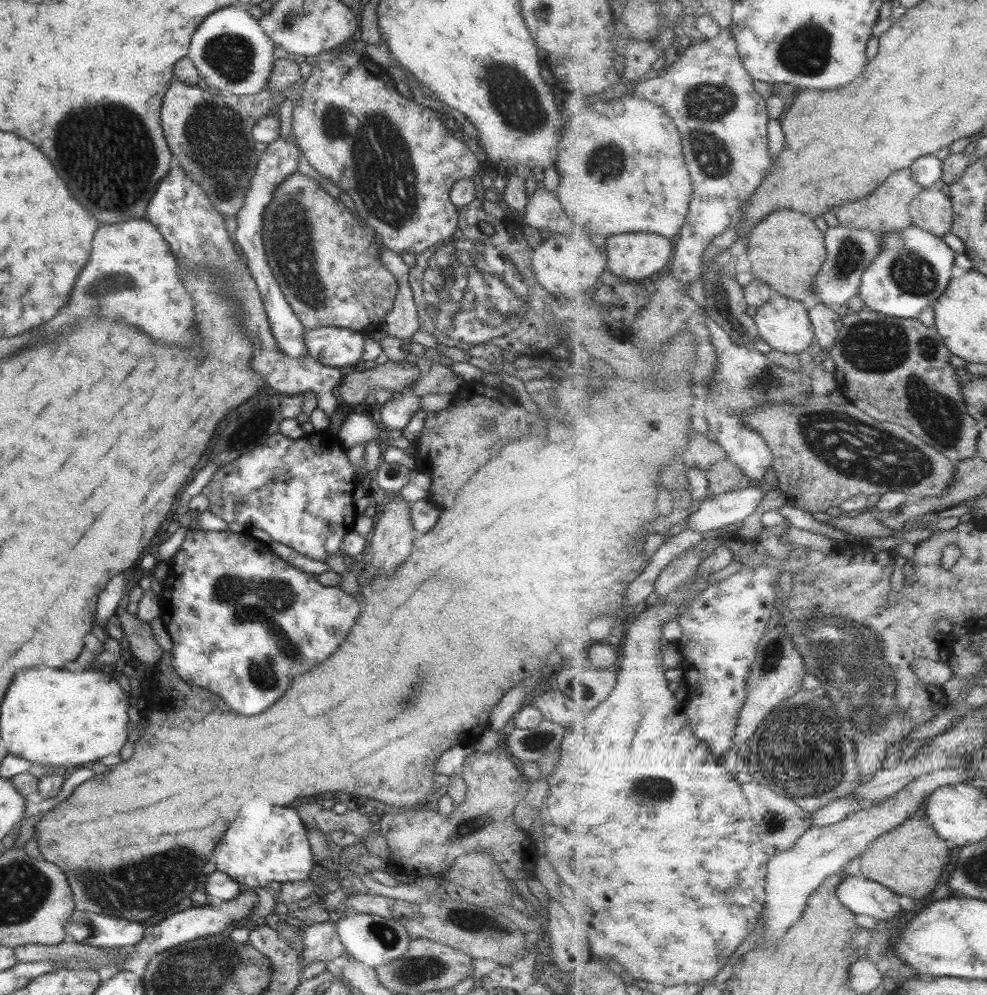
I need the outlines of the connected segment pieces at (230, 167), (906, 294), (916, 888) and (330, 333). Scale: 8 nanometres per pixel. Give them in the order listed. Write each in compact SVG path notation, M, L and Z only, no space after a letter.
M177 79L170 81L159 106L164 139L174 164L199 184L217 212L236 216L242 207L243 195L262 153L253 147L252 125L258 118L272 114L272 107L279 106L287 97L288 88L278 93L263 88L254 95L212 95Z
M914 225L901 231L891 230L889 233L881 234L881 236L883 236L883 241L881 241L880 255L862 274L859 296L864 306L878 314L903 319L918 319L919 314L929 304L937 303L940 296L950 286L951 270L956 265L954 262L958 255L942 241L941 237Z
M909 817L902 825L871 842L871 846L859 857L859 872L869 880L883 883L897 894L912 899L925 898L943 880L943 874L948 878L950 870L945 866L951 862L949 845L926 818L916 820Z
M319 327L303 331L306 355L330 367L355 363L363 350L363 333L347 328Z

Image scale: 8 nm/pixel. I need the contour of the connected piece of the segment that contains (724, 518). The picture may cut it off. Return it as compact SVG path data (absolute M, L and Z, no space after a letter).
M753 482L749 487L711 495L690 511L677 530L690 528L695 532L711 532L735 522L743 522L757 510L765 493L766 487Z

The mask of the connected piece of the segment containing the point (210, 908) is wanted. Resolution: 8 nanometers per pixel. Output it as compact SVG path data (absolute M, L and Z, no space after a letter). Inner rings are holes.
M241 885L240 893L233 900L223 901L219 906L205 904L200 907L190 907L169 915L165 920L157 922L154 926L147 926L144 929L145 932L143 932L141 940L136 945L131 948L119 948L122 957L115 966L119 970L132 972L141 977L148 959L153 955L159 954L172 946L177 946L182 942L189 942L197 938L201 939L203 936L221 934L228 931L233 925L236 925L237 920L249 914L251 908L253 908L252 898L253 896L256 897L256 895L253 892L253 888L245 888L246 886ZM243 889L245 889L245 892L250 891L251 893L244 893Z

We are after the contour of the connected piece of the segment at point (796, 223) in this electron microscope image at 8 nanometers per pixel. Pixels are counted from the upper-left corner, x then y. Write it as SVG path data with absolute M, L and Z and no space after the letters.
M779 210L764 218L748 236L746 253L754 277L769 283L775 293L803 301L814 298L812 287L827 260L826 236L817 228L811 214Z

